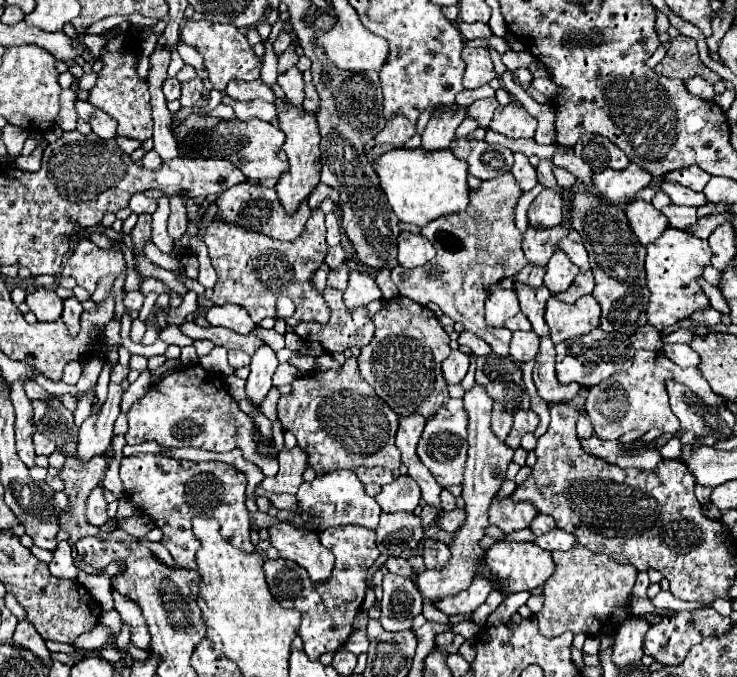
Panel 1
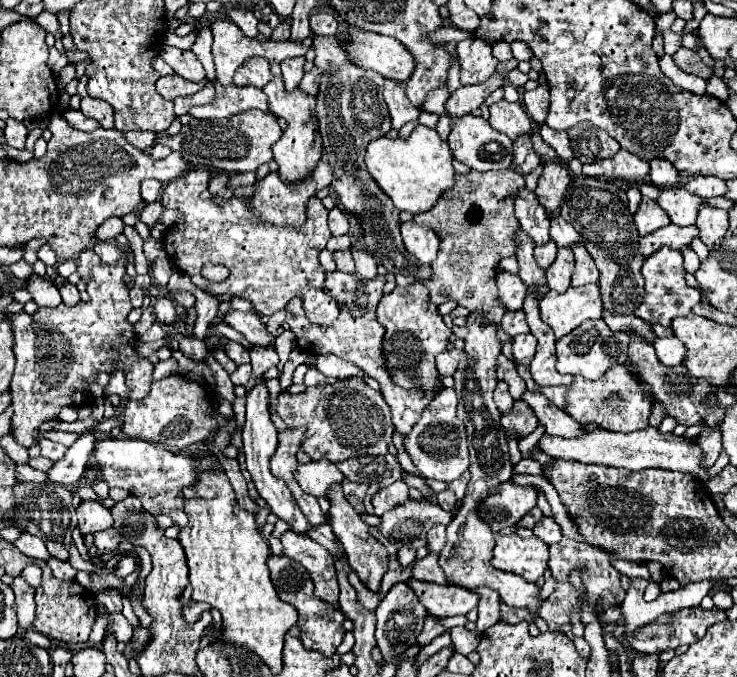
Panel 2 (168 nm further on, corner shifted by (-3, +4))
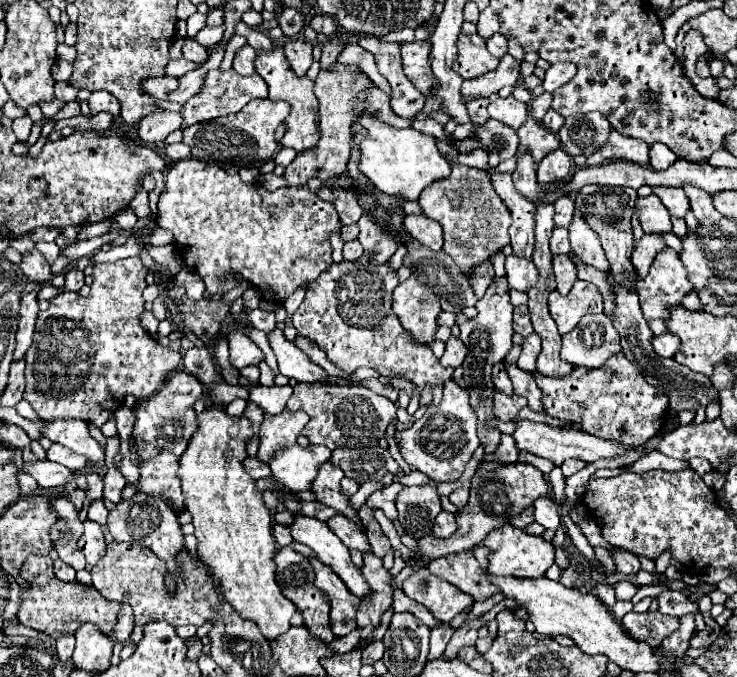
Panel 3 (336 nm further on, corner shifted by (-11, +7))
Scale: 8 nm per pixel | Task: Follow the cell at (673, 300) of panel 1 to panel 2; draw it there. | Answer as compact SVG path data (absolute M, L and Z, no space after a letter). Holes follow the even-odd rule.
M660 248L660 252L654 252L652 256L648 256L642 266L642 276L646 280L644 284L646 296L634 314L646 322L670 326L676 316L690 316L694 304L700 302L700 290L688 286L688 282L684 280L686 270L684 270L684 258L680 250Z

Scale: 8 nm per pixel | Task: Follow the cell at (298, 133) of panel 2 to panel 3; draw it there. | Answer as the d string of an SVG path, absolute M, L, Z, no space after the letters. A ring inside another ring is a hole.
M274 45L272 51L258 51L256 55L256 73L268 83L270 87L270 95L268 99L272 101L286 101L290 105L290 115L284 119L286 125L286 133L282 137L282 147L290 147L296 153L306 151L316 147L316 141L320 139L318 133L318 101L314 95L314 81L306 79L306 77L296 77L288 65L288 59L284 57L284 49L282 45Z

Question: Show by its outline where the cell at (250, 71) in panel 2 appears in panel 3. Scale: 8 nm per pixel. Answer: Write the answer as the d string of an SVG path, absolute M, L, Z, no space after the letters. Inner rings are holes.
M244 45L236 51L232 67L240 75L252 75L254 73L254 59L256 59L256 51L250 45Z

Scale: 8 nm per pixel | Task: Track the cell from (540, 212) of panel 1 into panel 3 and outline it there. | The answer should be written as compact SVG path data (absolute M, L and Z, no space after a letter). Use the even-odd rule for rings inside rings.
M556 149L538 163L538 169L536 169L538 183L542 187L548 187L552 183L564 181L570 173L570 167L572 167L572 157L568 153L564 153L562 149Z

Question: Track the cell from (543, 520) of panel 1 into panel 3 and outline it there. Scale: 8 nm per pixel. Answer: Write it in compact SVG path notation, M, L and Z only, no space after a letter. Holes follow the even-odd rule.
M528 507L528 509L524 509L524 513L520 513L520 515L512 517L510 525L518 527L518 529L526 529L532 521L534 521L534 517L532 517L532 507Z

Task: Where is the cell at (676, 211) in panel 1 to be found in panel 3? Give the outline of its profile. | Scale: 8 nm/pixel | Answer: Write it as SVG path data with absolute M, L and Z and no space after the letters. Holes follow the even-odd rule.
M652 187L652 193L664 203L664 207L674 217L684 217L690 211L688 197L680 187Z

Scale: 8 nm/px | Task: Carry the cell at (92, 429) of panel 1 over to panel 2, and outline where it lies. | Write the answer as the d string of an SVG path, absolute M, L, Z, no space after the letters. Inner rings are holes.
M92 432L80 434L78 440L68 448L64 460L58 460L48 470L48 478L56 484L62 484L62 486L72 486L74 482L78 482L88 466L88 460L94 452L96 442L98 442L96 434L92 434Z

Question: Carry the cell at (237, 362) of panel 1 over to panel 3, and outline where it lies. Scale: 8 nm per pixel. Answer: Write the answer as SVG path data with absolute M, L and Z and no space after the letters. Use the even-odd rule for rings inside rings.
M240 329L228 333L228 343L230 343L230 363L236 369L248 365L260 365L260 361L264 359L264 353L258 349L258 345Z

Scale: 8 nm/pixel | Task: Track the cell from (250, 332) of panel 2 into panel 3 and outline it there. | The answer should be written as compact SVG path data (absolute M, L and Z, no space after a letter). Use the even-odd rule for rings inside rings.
M280 329L268 333L270 347L278 357L278 369L288 379L296 379L298 383L328 383L328 375L322 367L314 365L306 353L296 349L292 341L284 337Z

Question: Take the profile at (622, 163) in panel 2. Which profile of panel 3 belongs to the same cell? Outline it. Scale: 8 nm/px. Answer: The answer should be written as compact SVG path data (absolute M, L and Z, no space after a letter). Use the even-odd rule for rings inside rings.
M612 129L612 133L608 135L608 145L596 149L596 153L588 157L586 165L602 165L608 161L630 161L630 163L638 163L646 167L648 165L648 145L640 139L626 137L618 133L616 129Z

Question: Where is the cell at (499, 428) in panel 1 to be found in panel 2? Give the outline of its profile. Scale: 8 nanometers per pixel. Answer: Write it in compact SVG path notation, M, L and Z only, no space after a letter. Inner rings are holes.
M498 380L498 386L494 390L494 402L496 402L496 406L498 406L498 410L502 414L504 412L510 412L512 410L512 404L514 404L514 400L512 400L512 396L508 392L508 386L504 382L500 382L500 380Z

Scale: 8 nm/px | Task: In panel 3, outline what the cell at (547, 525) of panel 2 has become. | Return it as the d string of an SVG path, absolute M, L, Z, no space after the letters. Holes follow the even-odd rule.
M540 497L532 503L534 507L534 521L540 523L544 529L558 529L560 527L560 511L558 511L558 505L548 499L548 497Z

